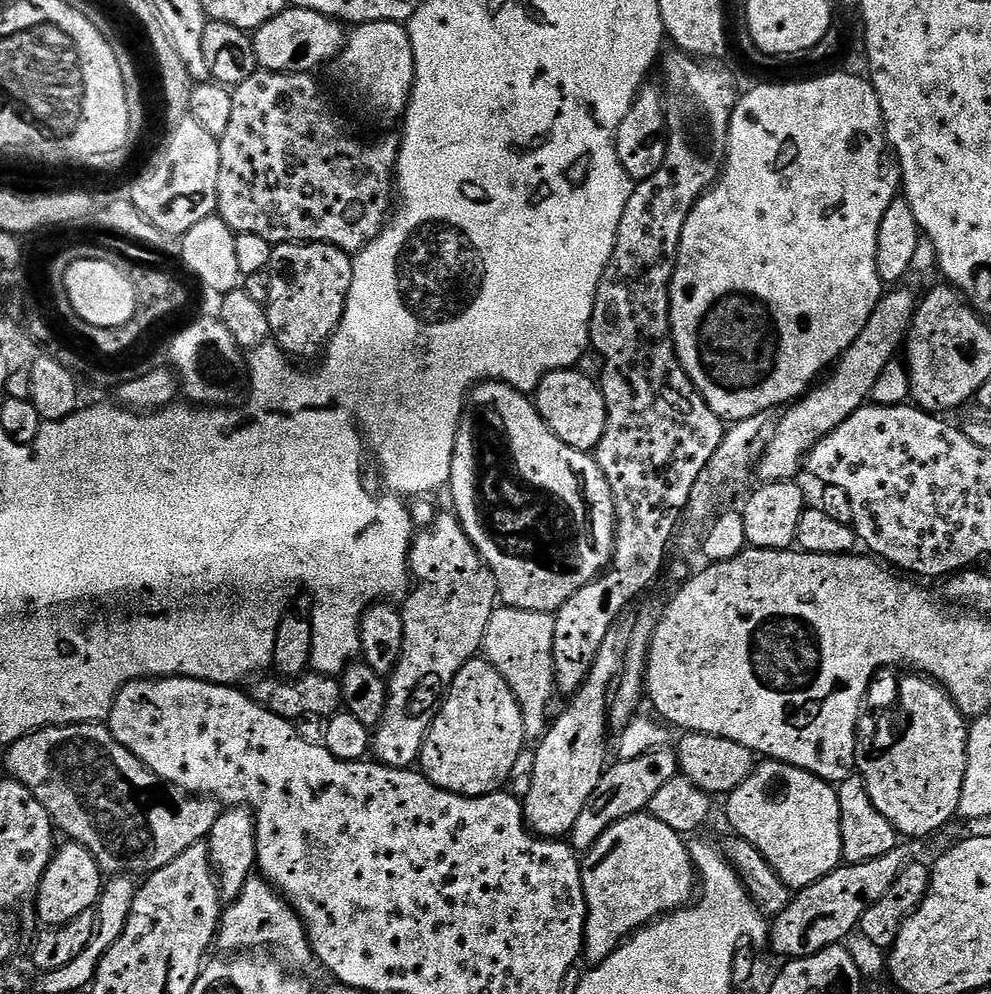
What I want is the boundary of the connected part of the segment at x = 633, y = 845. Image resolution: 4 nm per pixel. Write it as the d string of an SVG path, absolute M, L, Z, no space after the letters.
M647 811L634 814L630 818L622 818L622 822L614 822L594 842L594 846L583 853L580 873L582 874L582 890L586 894L586 922L584 923L583 959L589 965L601 964L614 949L620 947L632 933L651 924L653 920L675 912L693 899L698 888L698 877L692 866L689 845L684 845L685 837L679 832L670 830L658 818L649 816Z

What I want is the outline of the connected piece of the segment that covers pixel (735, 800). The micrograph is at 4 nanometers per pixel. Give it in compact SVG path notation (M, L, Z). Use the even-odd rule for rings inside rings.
M765 759L733 792L727 793L728 824L770 862L788 888L799 890L841 867L842 830L836 788L801 768Z

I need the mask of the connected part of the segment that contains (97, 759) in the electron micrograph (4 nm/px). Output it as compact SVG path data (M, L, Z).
M100 722L95 724L58 724L40 728L37 732L26 734L20 740L7 745L5 752L8 752L4 756L4 764L8 767L7 775L22 786L26 786L26 790L30 790L30 794L34 794L34 798L38 798L38 802L42 802L42 806L50 814L53 825L59 831L61 828L68 835L65 837L69 841L88 848L90 854L98 862L101 873L107 874L109 877L131 876L133 878L144 878L153 872L162 870L162 866L166 866L166 862L174 862L174 858L178 858L178 854L182 854L182 850L190 850L190 846L207 841L210 830L214 826L214 822L218 822L222 811L221 805L211 798L197 798L182 791L181 788L169 787L164 781L157 778L138 757L130 754L130 750L126 750L126 746L118 743L112 737L112 731Z

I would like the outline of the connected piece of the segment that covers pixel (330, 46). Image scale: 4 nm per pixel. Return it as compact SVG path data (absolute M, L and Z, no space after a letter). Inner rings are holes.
M289 6L282 14L270 18L251 33L257 65L265 72L315 73L315 68L339 57L346 43L346 28L339 20L318 14L314 10Z

